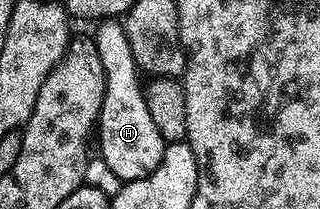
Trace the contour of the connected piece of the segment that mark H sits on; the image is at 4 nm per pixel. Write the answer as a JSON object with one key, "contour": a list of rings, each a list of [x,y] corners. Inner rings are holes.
{"contour":[[[105,18],[99,20],[95,27],[94,38],[98,57],[102,57],[105,77],[104,100],[98,120],[98,155],[106,161],[106,165],[110,165],[110,169],[114,169],[114,173],[118,173],[121,181],[141,179],[158,169],[166,144],[162,133],[158,133],[154,121],[150,118],[150,109],[146,109],[142,79],[130,53],[130,41],[126,41],[123,22],[119,18]]]}

